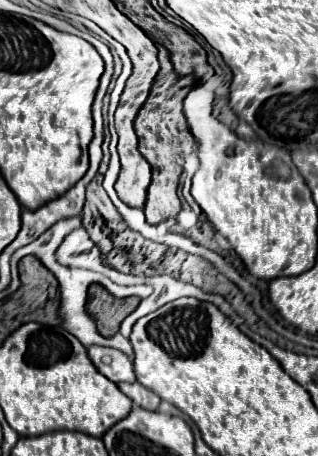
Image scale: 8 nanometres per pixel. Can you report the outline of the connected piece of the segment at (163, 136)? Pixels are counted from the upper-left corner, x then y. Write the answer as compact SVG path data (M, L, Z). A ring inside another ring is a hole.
M166 48L158 50L158 52L160 52L158 54L160 72L152 84L148 100L140 108L136 122L134 122L134 130L138 136L138 150L152 166L152 182L148 188L148 200L146 200L146 208L144 208L146 222L150 222L150 224L160 224L168 218L176 218L178 212L182 210L182 204L180 204L177 194L178 176L182 174L184 158L196 148L196 140L192 136L188 120L182 112L182 102L184 102L186 94L192 90L194 80L186 82L184 76L176 74Z

